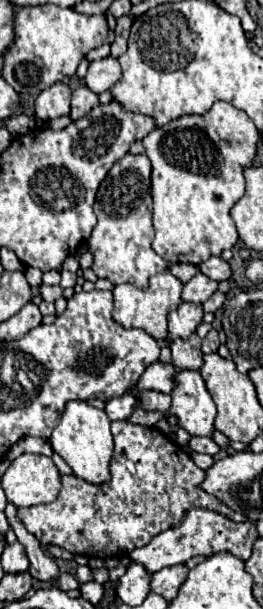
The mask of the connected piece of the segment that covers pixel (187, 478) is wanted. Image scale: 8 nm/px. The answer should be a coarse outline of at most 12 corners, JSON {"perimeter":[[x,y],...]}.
{"perimeter":[[112,422],[112,480],[18,510],[42,546],[120,558],[184,512],[244,514],[156,428]]}

